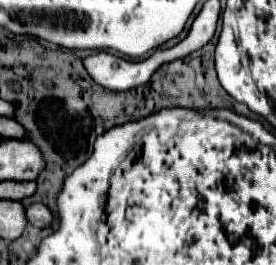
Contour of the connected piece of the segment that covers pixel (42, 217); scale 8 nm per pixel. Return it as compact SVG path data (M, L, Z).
M31 203L29 207L25 207L25 217L29 221L29 225L35 225L35 227L47 227L51 223L51 211L41 205L41 203Z

